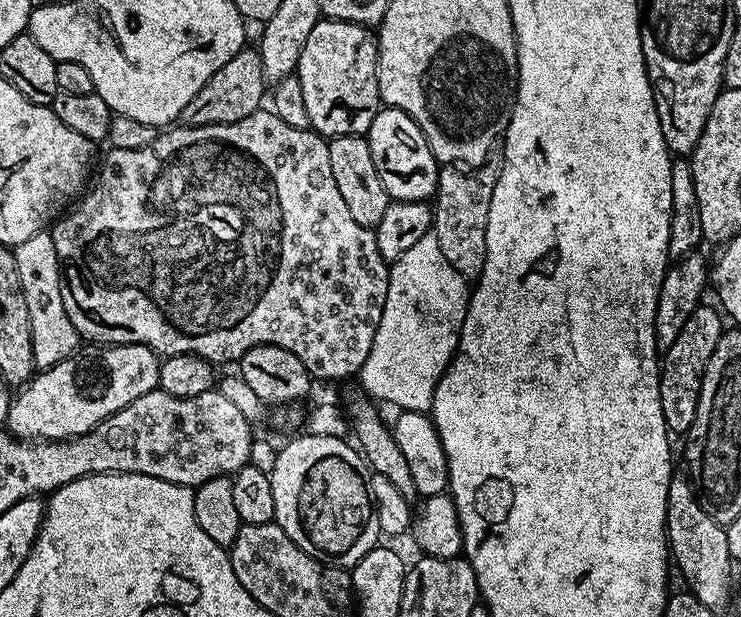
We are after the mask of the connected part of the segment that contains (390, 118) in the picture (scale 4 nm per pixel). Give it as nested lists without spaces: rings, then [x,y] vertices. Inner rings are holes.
[[[381,107],[374,122],[370,122],[366,135],[370,154],[374,154],[378,178],[382,178],[382,186],[392,200],[414,202],[435,197],[442,172],[415,116],[397,108]]]

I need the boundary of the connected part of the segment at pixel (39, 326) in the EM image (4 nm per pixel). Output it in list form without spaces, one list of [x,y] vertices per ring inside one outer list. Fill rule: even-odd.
[[[51,231],[35,232],[33,236],[26,238],[26,242],[15,245],[14,251],[20,284],[24,288],[26,298],[28,329],[32,335],[32,362],[37,369],[43,370],[77,351],[78,333],[62,302],[60,260],[56,257]]]

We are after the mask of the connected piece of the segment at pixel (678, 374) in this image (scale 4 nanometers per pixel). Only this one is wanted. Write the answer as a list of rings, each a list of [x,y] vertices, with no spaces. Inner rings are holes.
[[[707,306],[696,308],[694,314],[686,318],[686,326],[682,326],[678,338],[674,338],[670,347],[663,349],[660,401],[662,402],[662,418],[666,422],[669,433],[687,434],[696,417],[704,371],[710,362],[710,354],[714,354],[714,346],[718,346],[722,335],[721,313],[715,307],[713,308],[707,308]]]

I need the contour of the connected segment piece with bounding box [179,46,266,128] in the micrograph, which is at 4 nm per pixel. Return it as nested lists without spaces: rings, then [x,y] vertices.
[[[245,46],[241,52],[234,54],[234,58],[230,58],[230,62],[226,62],[226,66],[222,66],[222,70],[218,70],[218,74],[214,74],[214,78],[210,78],[210,82],[206,82],[206,86],[202,86],[202,90],[198,90],[198,94],[194,94],[194,98],[190,98],[186,110],[182,110],[179,123],[189,128],[197,128],[238,122],[238,118],[246,118],[261,111],[263,104],[260,103],[263,100],[265,103],[266,100],[264,87],[266,81],[260,53],[255,47]]]

